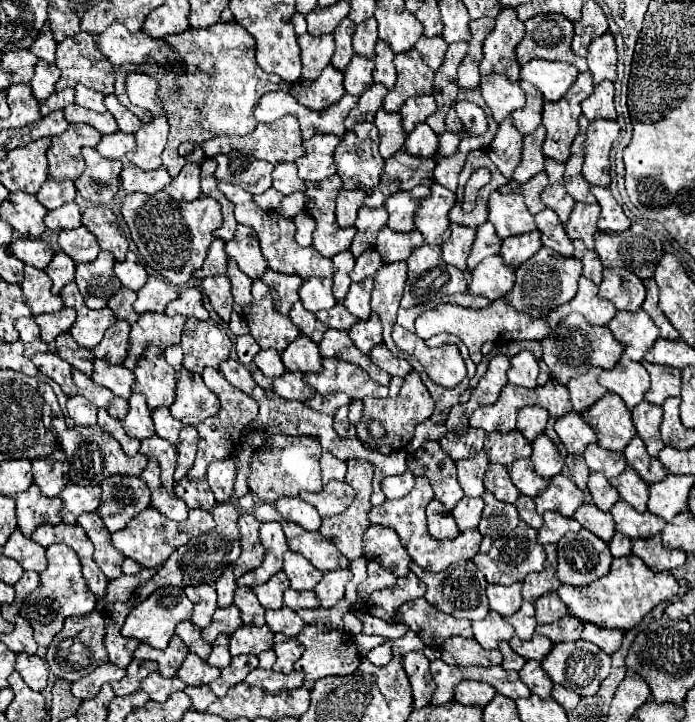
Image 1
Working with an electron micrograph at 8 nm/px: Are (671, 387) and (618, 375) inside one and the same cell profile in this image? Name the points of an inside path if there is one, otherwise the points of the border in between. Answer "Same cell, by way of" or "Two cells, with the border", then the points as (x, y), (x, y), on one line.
Two cells, with the border (640, 362), (651, 377), (651, 387), (646, 391), (645, 400)

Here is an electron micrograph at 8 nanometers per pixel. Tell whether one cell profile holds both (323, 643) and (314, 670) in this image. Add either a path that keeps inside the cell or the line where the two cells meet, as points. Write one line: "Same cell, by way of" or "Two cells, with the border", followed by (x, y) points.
Same cell, by way of (321, 657)

